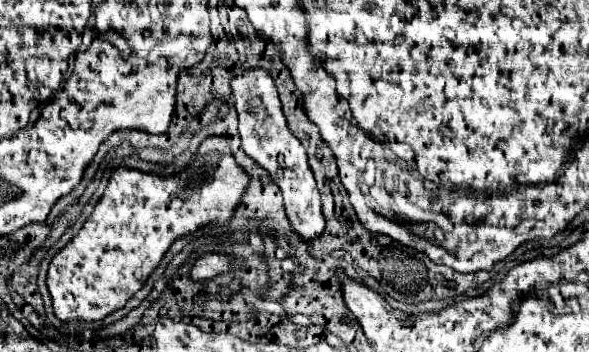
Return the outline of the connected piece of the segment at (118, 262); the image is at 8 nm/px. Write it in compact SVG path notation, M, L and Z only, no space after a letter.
M221 137L207 139L205 145L201 145L201 161L195 161L195 165L201 165L203 161L217 161L217 167L213 169L215 179L197 187L189 183L177 183L175 179L179 177L163 179L151 173L129 173L129 169L117 169L117 173L111 175L105 195L95 205L83 229L53 257L49 265L47 287L53 299L53 311L63 323L75 319L99 321L109 313L121 309L143 287L143 283L155 271L161 257L175 239L197 231L205 223L213 223L213 217L227 217L225 223L233 219L235 207L241 203L241 195L247 189L249 177L235 163L231 151L227 149Z

